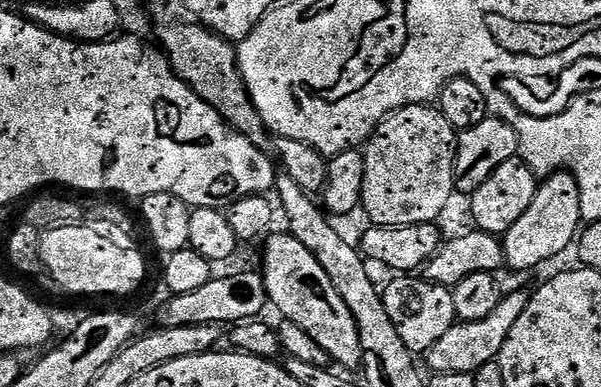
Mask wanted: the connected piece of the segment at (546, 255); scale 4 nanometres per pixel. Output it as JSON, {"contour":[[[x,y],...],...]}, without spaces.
{"contour":[[[556,171],[536,186],[535,196],[525,214],[501,236],[503,261],[515,271],[531,271],[567,250],[572,250],[581,231],[581,189],[568,171]]]}

